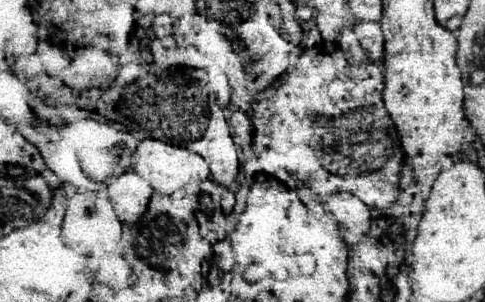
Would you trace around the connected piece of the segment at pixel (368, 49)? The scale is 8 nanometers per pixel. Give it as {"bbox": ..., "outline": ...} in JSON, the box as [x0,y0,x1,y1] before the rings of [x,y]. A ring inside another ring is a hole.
{"bbox":[353,23,383,63],"outline":[[[355,23],[353,25],[353,35],[357,39],[357,43],[361,45],[361,49],[367,53],[367,61],[369,63],[377,63],[383,51],[383,35],[377,23]]]}

